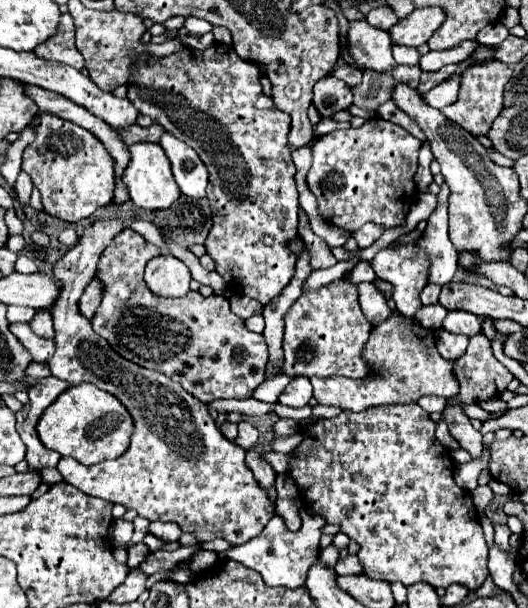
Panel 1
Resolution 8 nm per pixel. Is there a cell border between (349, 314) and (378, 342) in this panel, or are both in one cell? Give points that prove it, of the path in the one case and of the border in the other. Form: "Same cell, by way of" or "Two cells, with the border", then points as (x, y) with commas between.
Two cells, with the border (310, 377), (364, 377), (367, 370), (361, 353), (363, 353), (363, 347), (368, 341), (373, 327)

